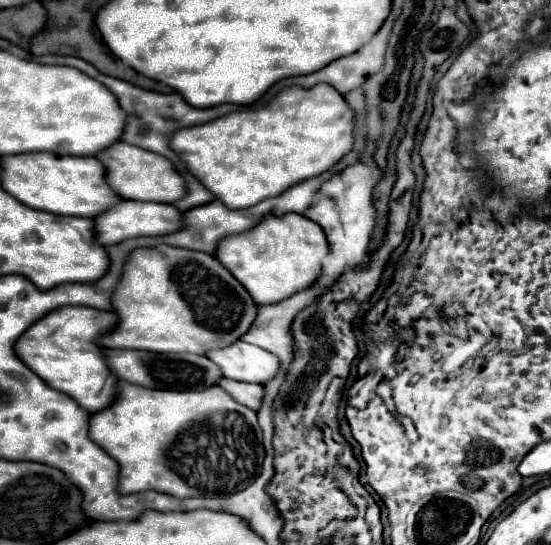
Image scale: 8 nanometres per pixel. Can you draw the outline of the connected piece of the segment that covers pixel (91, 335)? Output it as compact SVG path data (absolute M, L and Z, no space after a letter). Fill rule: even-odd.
M64 307L64 309L58 309L56 313L48 313L48 317L42 317L36 323L36 327L30 327L18 339L16 351L18 351L18 357L22 357L22 361L38 377L42 377L52 389L70 395L88 413L98 413L98 411L112 405L112 397L118 397L118 377L106 365L104 347L96 343L98 337L102 337L104 333L110 333L114 329L116 321L118 321L118 317L112 311L96 311L96 309L84 309L84 307Z

